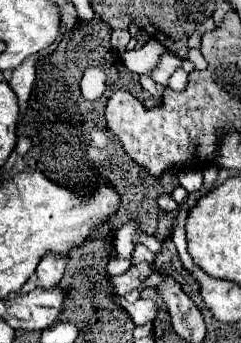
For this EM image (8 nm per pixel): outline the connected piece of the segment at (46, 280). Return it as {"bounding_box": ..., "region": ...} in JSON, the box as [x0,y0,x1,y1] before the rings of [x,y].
{"bounding_box":[37,254,65,288],"region":[[[45,254],[37,266],[37,278],[41,288],[53,288],[61,282],[65,272],[65,258],[59,254]]]}

